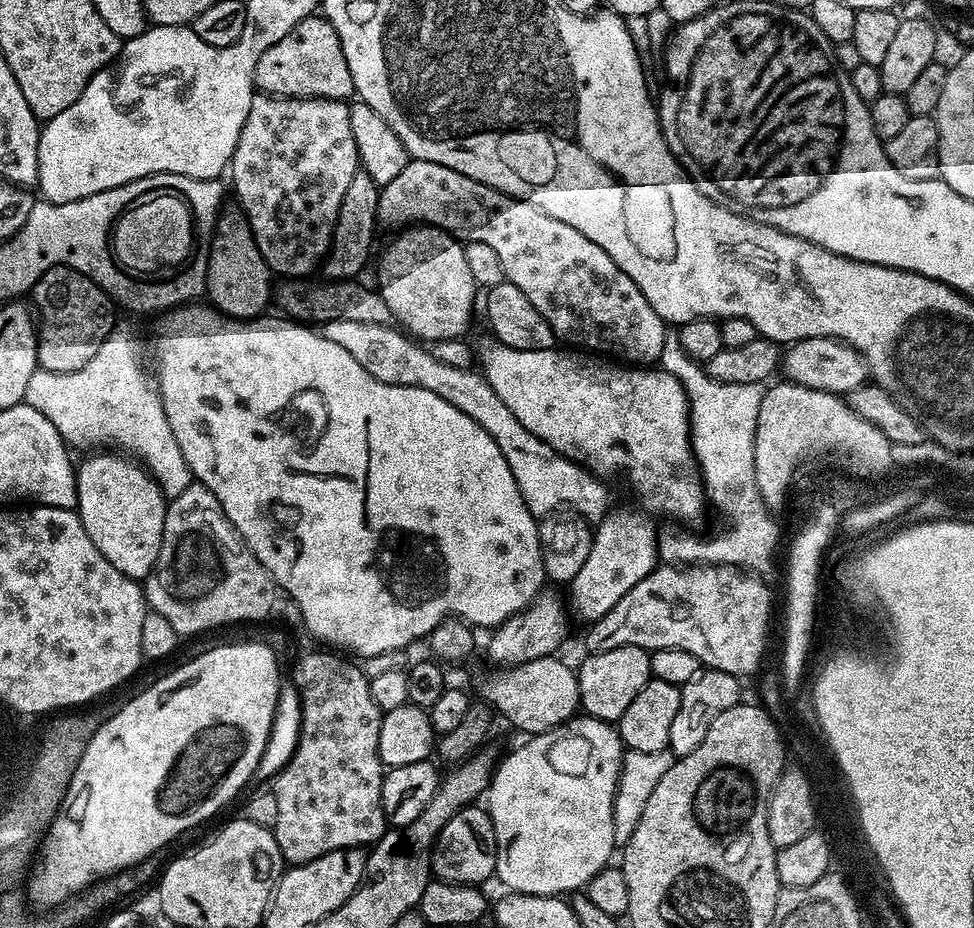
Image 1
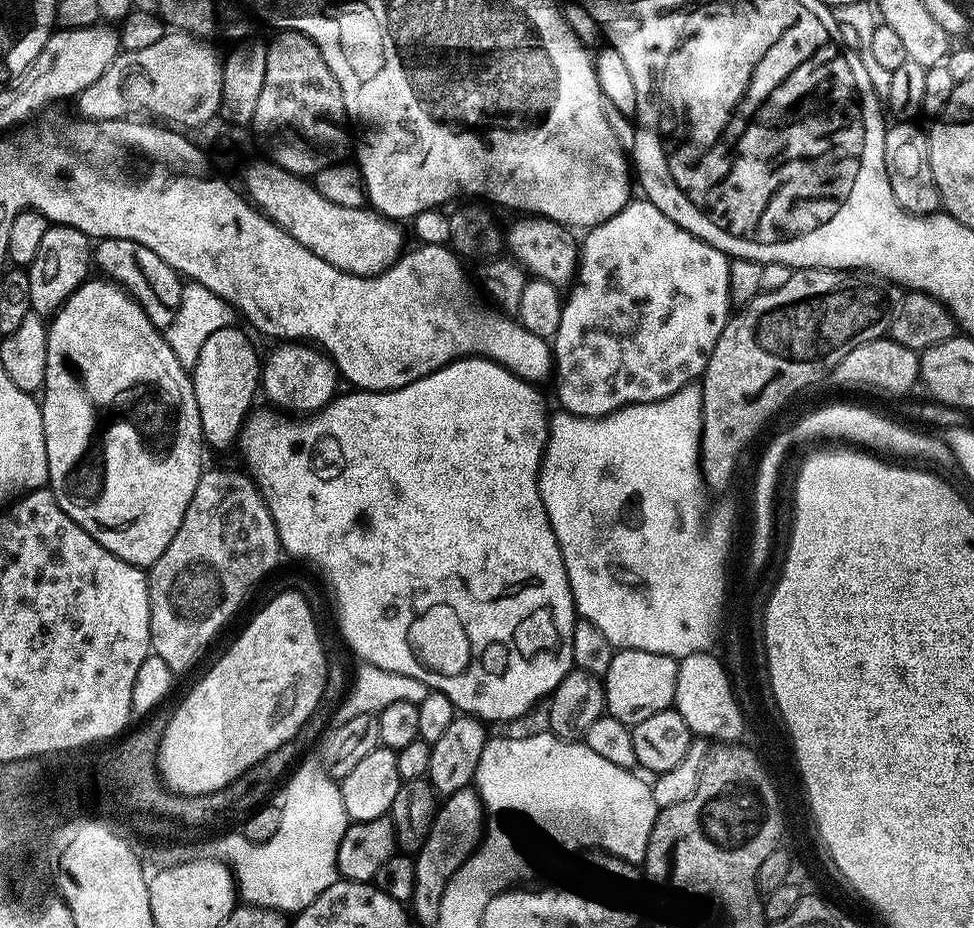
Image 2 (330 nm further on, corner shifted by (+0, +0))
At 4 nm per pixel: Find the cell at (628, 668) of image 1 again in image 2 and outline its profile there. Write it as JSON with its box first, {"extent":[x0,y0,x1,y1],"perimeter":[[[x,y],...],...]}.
{"extent":[602,648,678,726],"perimeter":[[[621,648],[613,651],[612,661],[603,674],[602,683],[607,715],[631,726],[675,705],[678,660],[675,656],[657,652]]]}

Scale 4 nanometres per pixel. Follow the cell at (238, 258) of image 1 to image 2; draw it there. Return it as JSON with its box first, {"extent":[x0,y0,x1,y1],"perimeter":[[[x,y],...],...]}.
{"extent":[190,326,262,448],"perimeter":[[[233,326],[214,330],[214,334],[210,334],[210,338],[206,338],[206,346],[202,346],[202,354],[198,354],[196,366],[190,372],[194,394],[198,402],[202,440],[207,447],[208,444],[212,448],[228,448],[231,444],[233,447],[237,443],[240,429],[248,419],[248,413],[253,411],[252,399],[258,396],[262,360],[261,357],[256,357],[256,348],[248,341],[247,334],[239,332],[238,328]]]}

